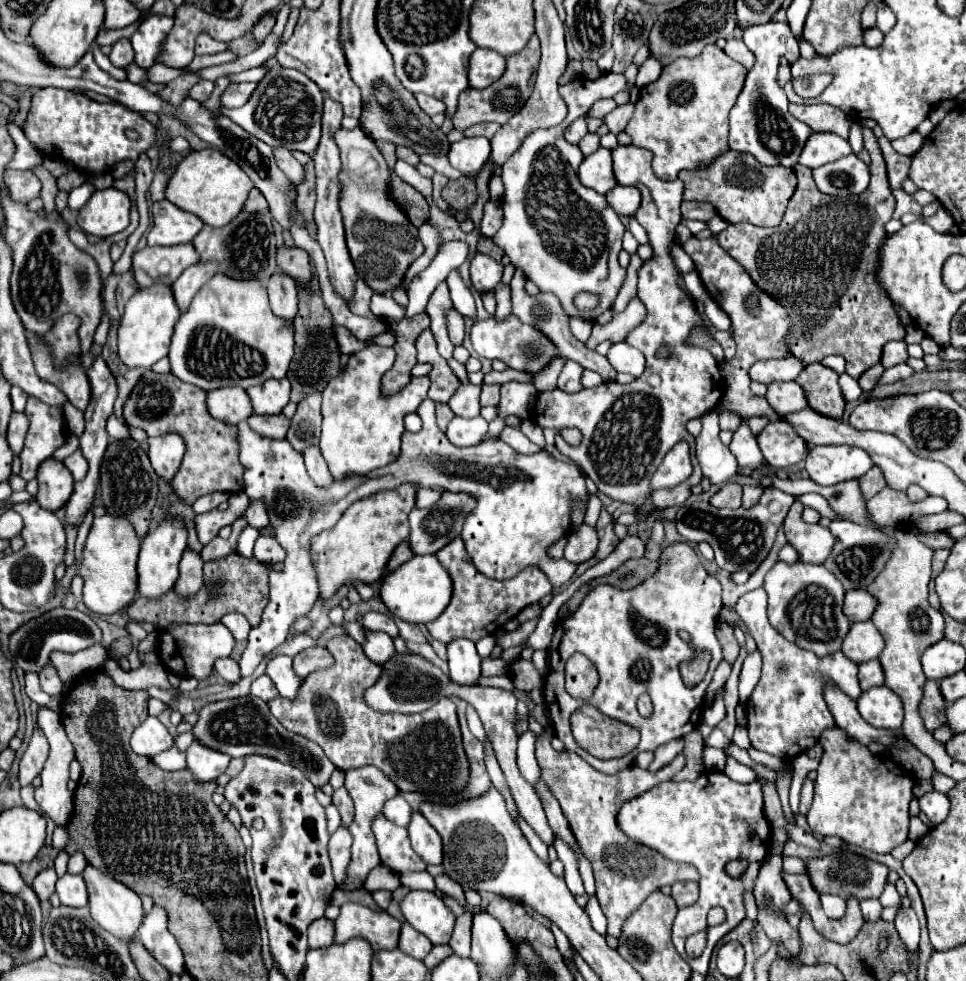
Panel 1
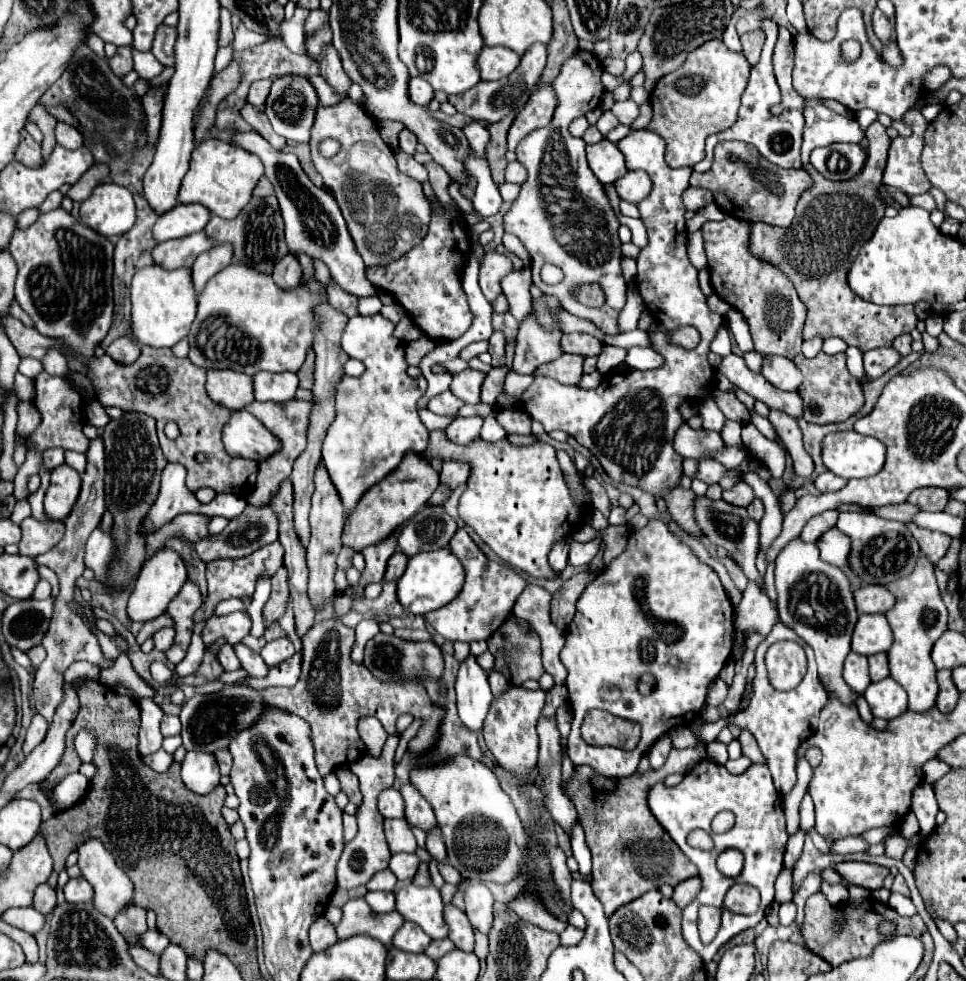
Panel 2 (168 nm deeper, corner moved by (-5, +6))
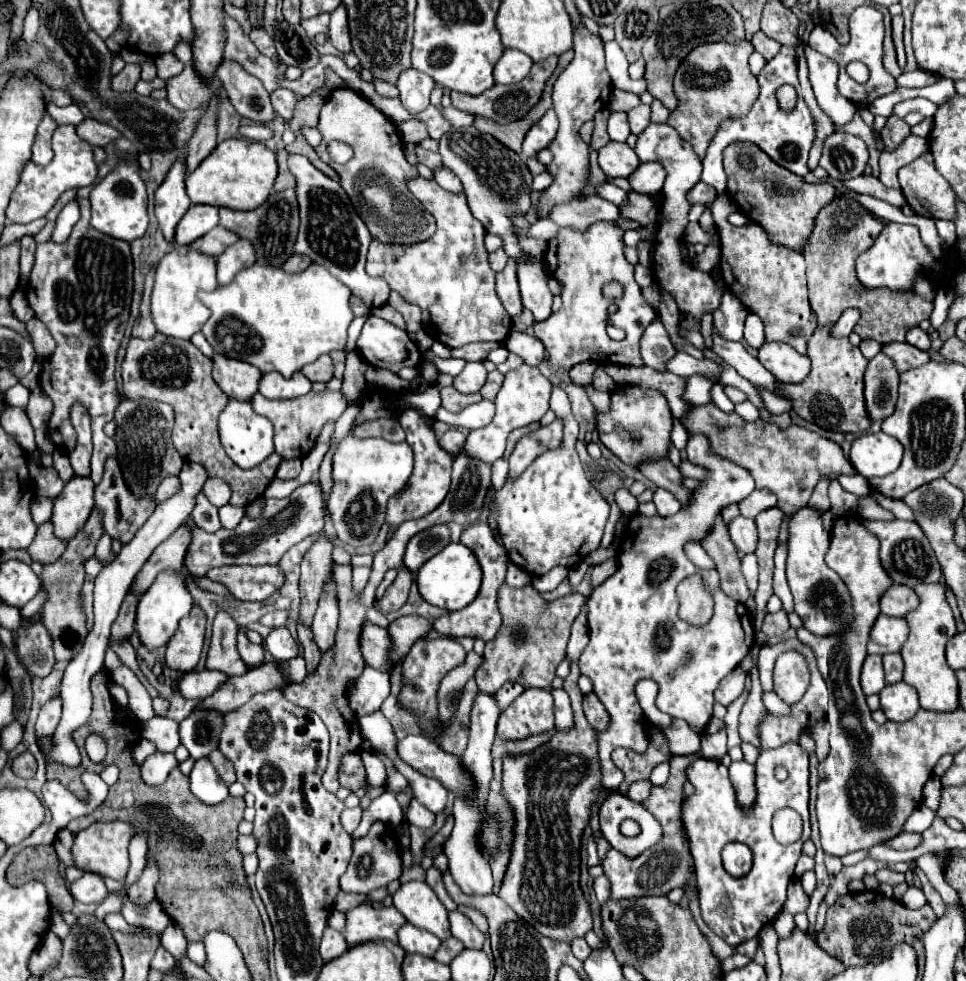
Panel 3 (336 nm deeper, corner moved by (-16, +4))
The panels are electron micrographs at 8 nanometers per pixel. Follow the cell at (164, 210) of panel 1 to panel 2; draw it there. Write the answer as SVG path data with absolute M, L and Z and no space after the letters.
M177 203L173 209L159 215L159 219L153 227L153 239L157 243L161 243L161 241L169 241L169 239L187 237L191 233L201 231L207 225L209 217L211 217L211 213L203 205Z

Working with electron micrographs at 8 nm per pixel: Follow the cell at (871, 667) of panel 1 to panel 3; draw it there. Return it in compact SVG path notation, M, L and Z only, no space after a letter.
M900 653L884 655L884 671L886 671L886 683L896 683L902 681L904 675L904 661Z

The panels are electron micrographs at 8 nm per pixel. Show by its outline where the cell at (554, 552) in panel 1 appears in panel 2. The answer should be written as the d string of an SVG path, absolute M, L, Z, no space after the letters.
M569 539L557 541L557 545L553 545L553 549L549 551L549 565L555 571L563 571L567 567L567 553L569 553Z

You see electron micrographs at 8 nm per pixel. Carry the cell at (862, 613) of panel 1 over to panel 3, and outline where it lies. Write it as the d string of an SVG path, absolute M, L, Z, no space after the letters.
M892 585L880 599L880 607L884 615L890 617L906 617L912 609L918 607L918 595L914 589L904 587L904 585Z

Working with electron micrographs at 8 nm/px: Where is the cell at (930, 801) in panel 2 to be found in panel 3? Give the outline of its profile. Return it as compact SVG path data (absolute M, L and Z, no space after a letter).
M932 775L928 779L928 783L924 785L924 805L930 807L932 811L938 809L940 803L940 793L942 793L942 785L940 785L940 777Z

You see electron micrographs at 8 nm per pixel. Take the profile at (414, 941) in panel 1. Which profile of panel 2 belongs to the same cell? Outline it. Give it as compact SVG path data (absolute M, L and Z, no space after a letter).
M405 921L403 927L393 937L393 945L409 953L424 953L429 943L431 943L431 937L411 921Z

